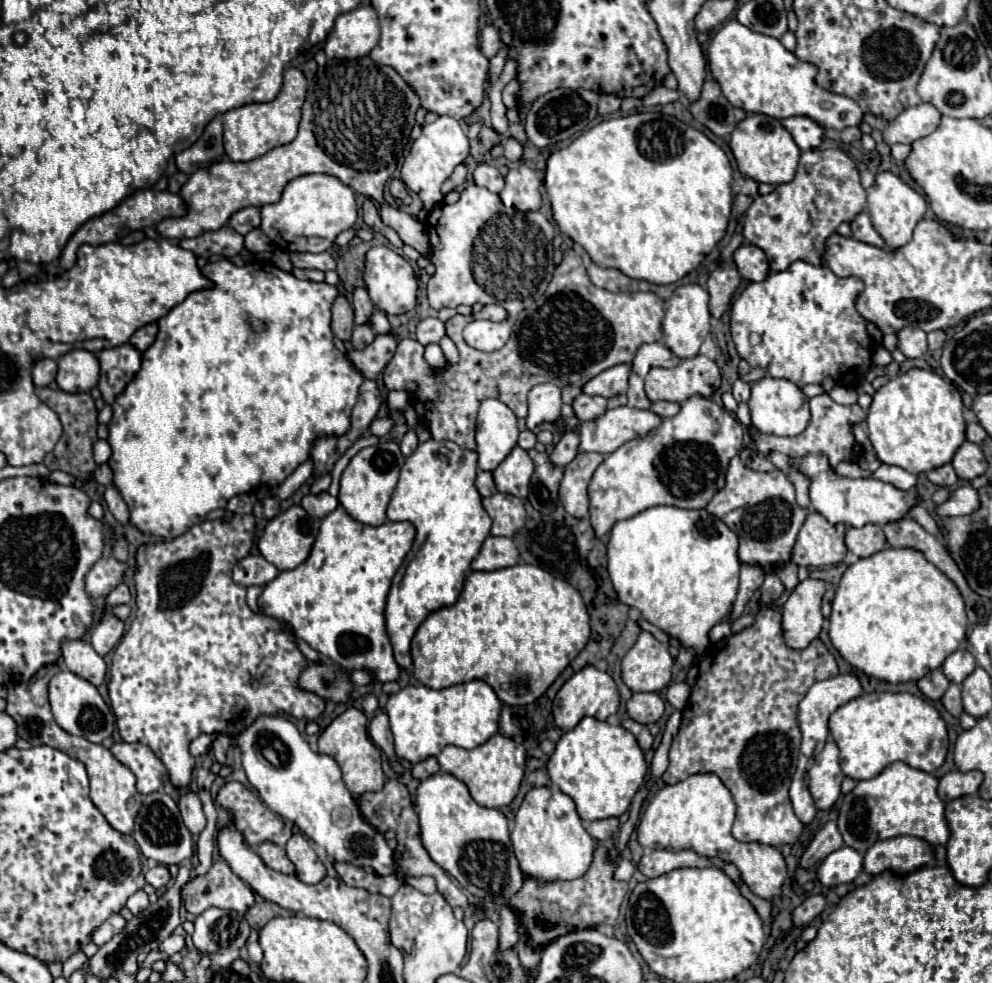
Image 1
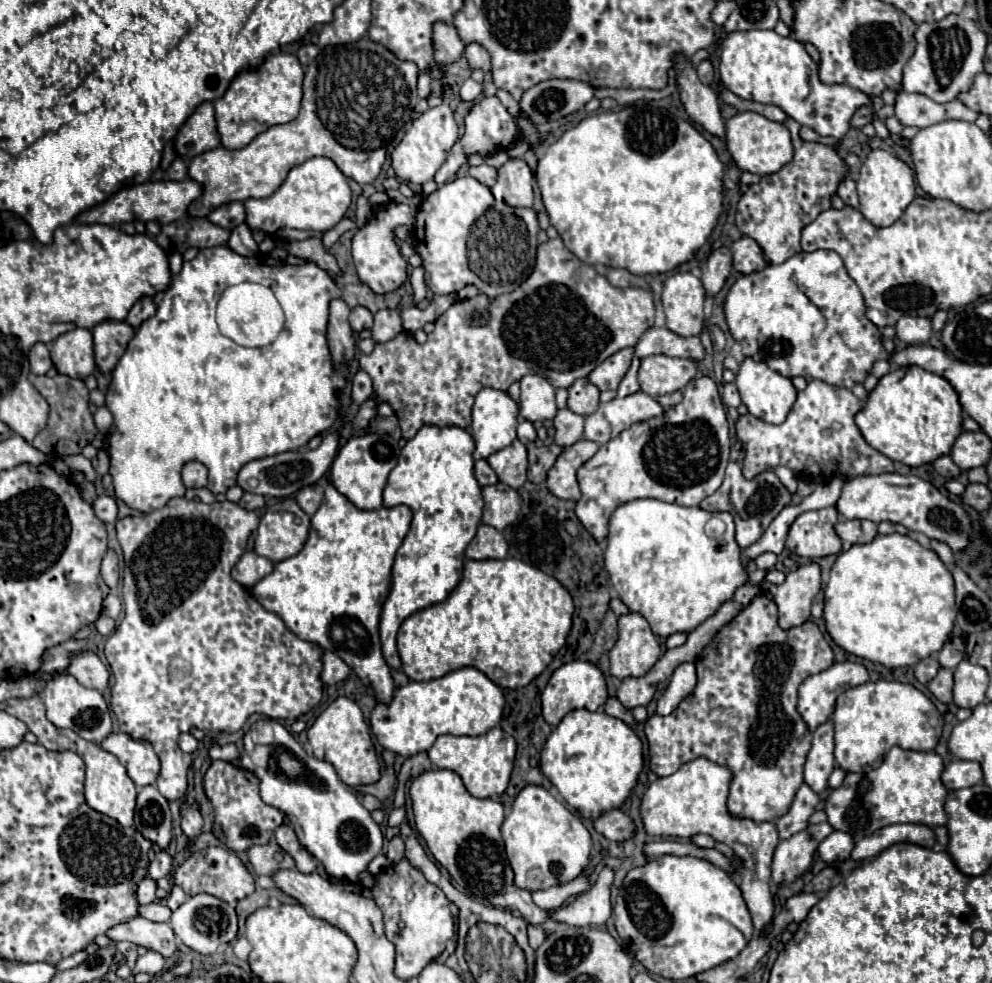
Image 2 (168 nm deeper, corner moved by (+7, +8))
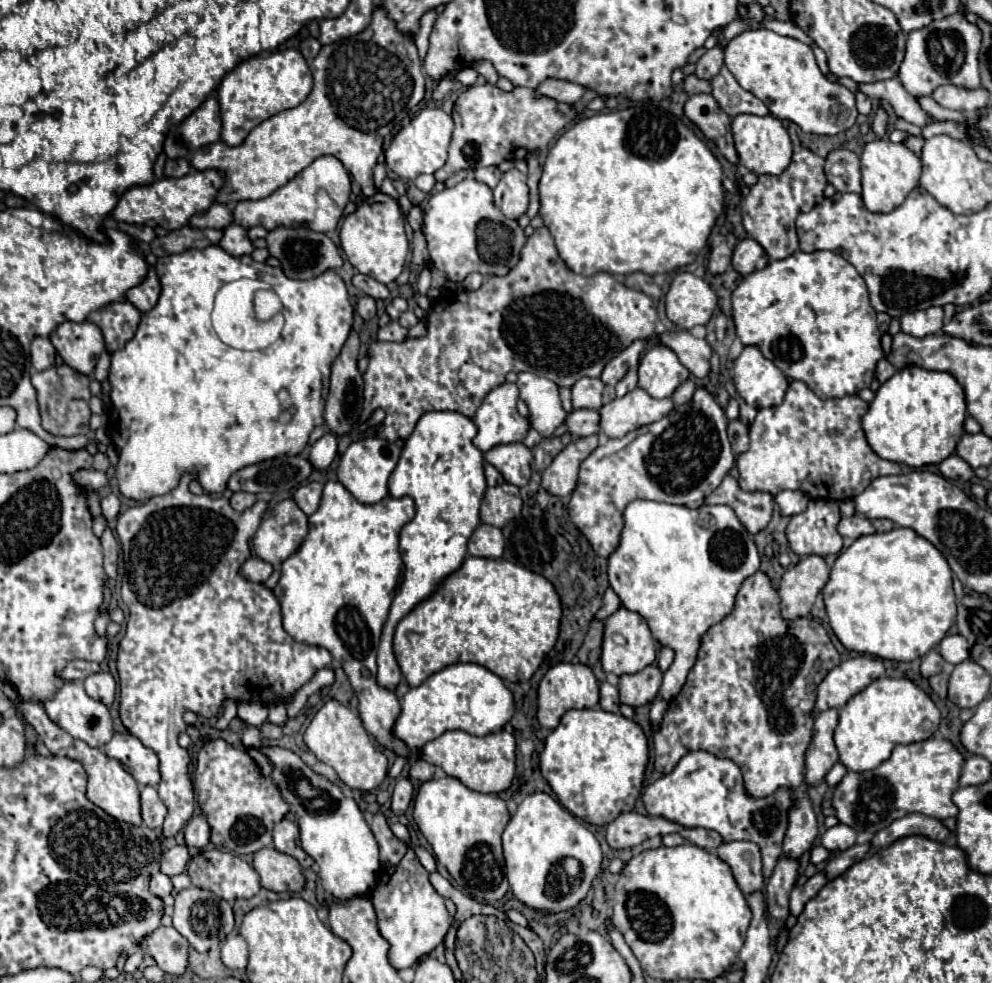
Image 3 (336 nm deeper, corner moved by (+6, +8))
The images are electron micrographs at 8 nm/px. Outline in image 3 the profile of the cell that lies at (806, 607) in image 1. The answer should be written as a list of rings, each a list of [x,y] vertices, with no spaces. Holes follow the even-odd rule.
[[[817,554],[805,556],[799,564],[785,570],[779,596],[781,596],[781,614],[785,620],[795,620],[811,616],[817,594],[829,580],[829,568],[825,560]]]

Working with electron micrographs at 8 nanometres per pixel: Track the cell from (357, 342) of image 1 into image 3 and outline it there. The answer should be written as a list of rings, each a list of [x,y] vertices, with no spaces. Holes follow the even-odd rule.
[[[361,296],[357,300],[357,314],[363,318],[363,320],[371,320],[377,312],[377,306],[375,306],[375,298],[371,296]]]

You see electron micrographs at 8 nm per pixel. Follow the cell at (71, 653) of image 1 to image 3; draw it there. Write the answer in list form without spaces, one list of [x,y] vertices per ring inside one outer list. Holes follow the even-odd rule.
[[[101,672],[101,674],[93,674],[89,678],[83,680],[85,684],[85,690],[87,694],[93,698],[93,700],[99,700],[103,702],[107,708],[111,708],[111,704],[115,702],[115,680],[109,672]]]

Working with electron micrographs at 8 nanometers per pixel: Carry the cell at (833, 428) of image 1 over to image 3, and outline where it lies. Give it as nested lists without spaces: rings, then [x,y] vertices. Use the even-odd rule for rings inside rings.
[[[791,382],[789,388],[787,388],[787,392],[785,392],[783,402],[781,402],[779,406],[761,408],[761,410],[757,412],[757,418],[755,418],[753,424],[749,426],[749,438],[751,438],[749,450],[737,458],[739,486],[741,486],[743,490],[747,490],[747,492],[769,492],[769,494],[773,494],[773,496],[779,494],[781,490],[799,490],[799,492],[803,492],[803,494],[809,496],[809,498],[825,498],[825,500],[837,500],[837,502],[841,502],[841,500],[847,500],[847,498],[855,498],[855,496],[859,496],[859,494],[865,490],[865,486],[861,486],[865,472],[871,472],[871,478],[887,476],[887,474],[901,474],[901,466],[899,466],[897,462],[889,462],[889,460],[879,458],[879,456],[871,450],[871,446],[867,444],[865,434],[863,434],[863,428],[861,428],[861,418],[863,418],[863,414],[867,412],[867,408],[869,408],[869,404],[863,402],[859,396],[843,396],[841,400],[821,400],[819,396],[813,396],[813,392],[809,392],[809,386],[807,386],[807,384]]]

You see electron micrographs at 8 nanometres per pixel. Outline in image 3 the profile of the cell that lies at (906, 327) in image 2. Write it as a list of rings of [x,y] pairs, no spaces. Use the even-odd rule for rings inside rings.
[[[931,306],[927,310],[907,312],[901,316],[901,330],[917,338],[937,334],[941,328],[943,328],[943,308],[941,306]]]

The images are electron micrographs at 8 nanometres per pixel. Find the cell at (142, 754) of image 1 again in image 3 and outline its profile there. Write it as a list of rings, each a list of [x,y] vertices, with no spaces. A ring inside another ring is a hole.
[[[115,734],[109,744],[105,744],[105,754],[123,764],[123,768],[137,780],[141,786],[157,786],[159,776],[159,760],[153,750],[145,748],[131,734]]]

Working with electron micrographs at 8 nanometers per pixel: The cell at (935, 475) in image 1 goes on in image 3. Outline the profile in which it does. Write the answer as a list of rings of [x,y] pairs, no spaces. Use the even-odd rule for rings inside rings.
[[[951,454],[949,458],[945,458],[939,464],[939,472],[955,482],[969,482],[973,476],[973,468],[969,464],[965,464],[965,460],[961,460],[961,456]]]

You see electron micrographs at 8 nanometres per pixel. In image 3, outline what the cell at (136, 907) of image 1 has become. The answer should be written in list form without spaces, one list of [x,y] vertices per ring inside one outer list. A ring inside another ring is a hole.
[[[155,874],[153,876],[153,880],[151,880],[151,892],[155,894],[155,896],[159,896],[159,898],[163,898],[163,896],[167,896],[167,894],[171,894],[173,892],[173,884],[171,884],[171,878],[169,876],[165,876],[165,874]]]

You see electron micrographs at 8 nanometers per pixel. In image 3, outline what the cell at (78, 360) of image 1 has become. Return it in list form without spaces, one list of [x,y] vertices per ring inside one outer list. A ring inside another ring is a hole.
[[[61,322],[55,332],[51,334],[51,342],[59,356],[77,372],[91,374],[99,354],[105,350],[101,348],[103,334],[101,328],[93,322]]]

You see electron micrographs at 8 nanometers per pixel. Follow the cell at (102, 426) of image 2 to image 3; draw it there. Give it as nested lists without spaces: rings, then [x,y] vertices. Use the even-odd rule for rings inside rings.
[[[105,350],[99,360],[97,360],[97,366],[95,366],[95,372],[93,372],[93,378],[103,382],[107,378],[107,372],[109,372],[109,360],[111,360],[111,354]]]

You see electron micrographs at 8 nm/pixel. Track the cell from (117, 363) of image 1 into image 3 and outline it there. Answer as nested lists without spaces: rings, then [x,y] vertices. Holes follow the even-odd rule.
[[[111,302],[99,314],[99,328],[105,338],[105,346],[109,352],[121,348],[121,344],[129,342],[129,336],[137,330],[141,320],[141,312],[129,302]]]

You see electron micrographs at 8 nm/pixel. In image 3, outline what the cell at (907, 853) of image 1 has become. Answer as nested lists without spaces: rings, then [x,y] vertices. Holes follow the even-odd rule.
[[[907,814],[899,820],[895,820],[889,828],[883,828],[881,832],[877,832],[871,840],[871,844],[875,848],[881,848],[881,846],[889,846],[893,844],[895,840],[903,838],[903,836],[911,836],[911,834],[921,834],[921,836],[927,836],[931,840],[937,840],[937,842],[943,842],[951,836],[951,830],[947,830],[943,826],[941,820],[937,818],[931,818],[931,816],[925,816],[925,814]]]

